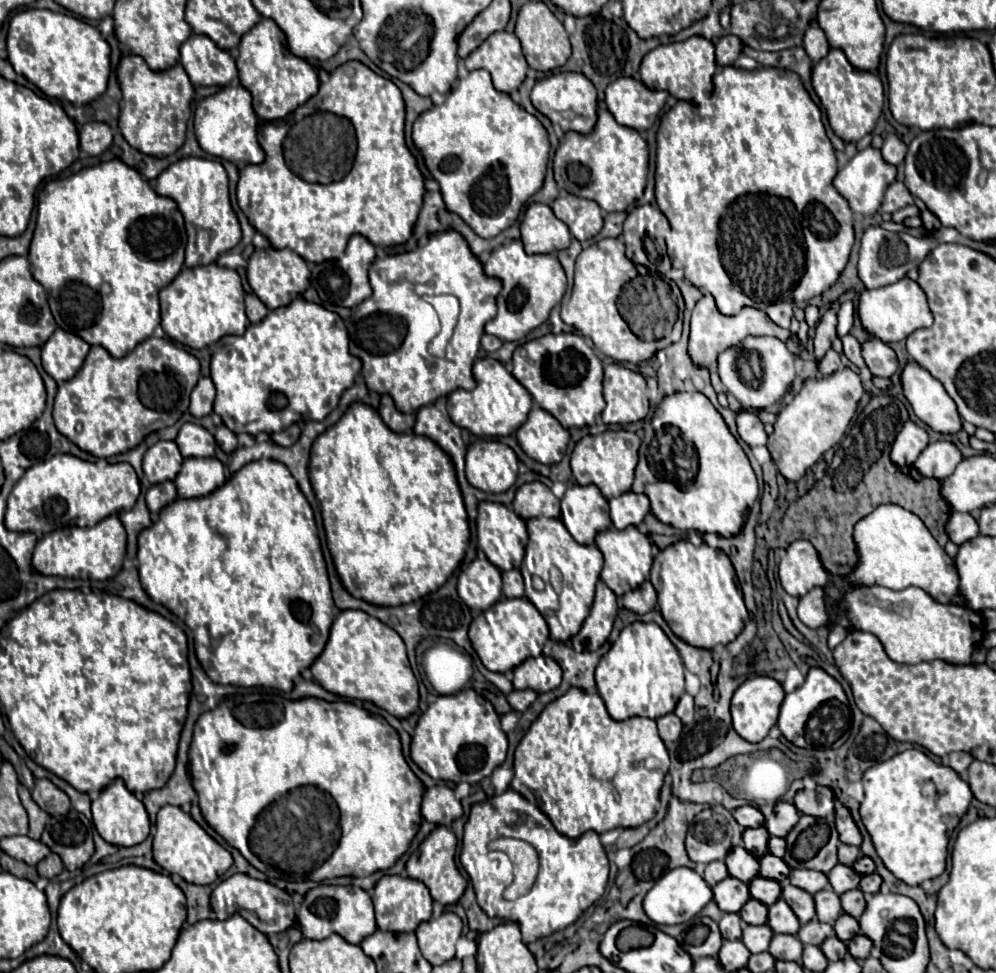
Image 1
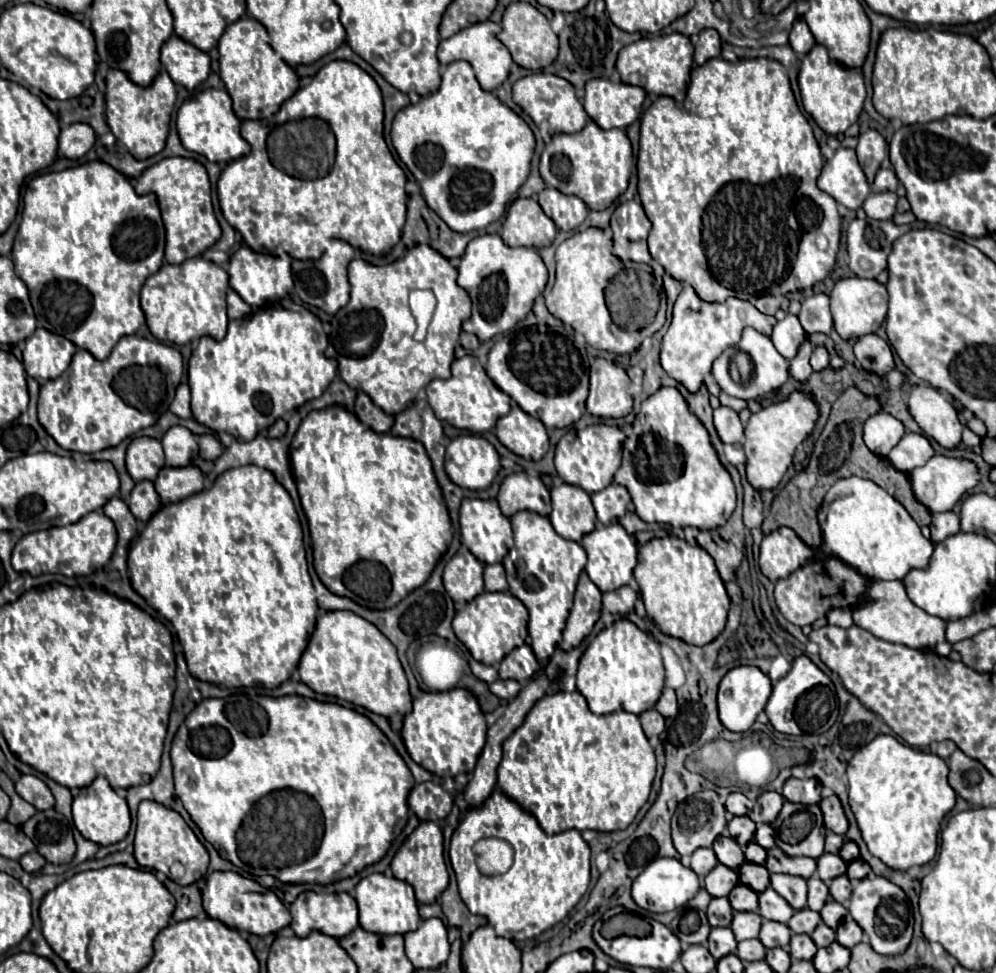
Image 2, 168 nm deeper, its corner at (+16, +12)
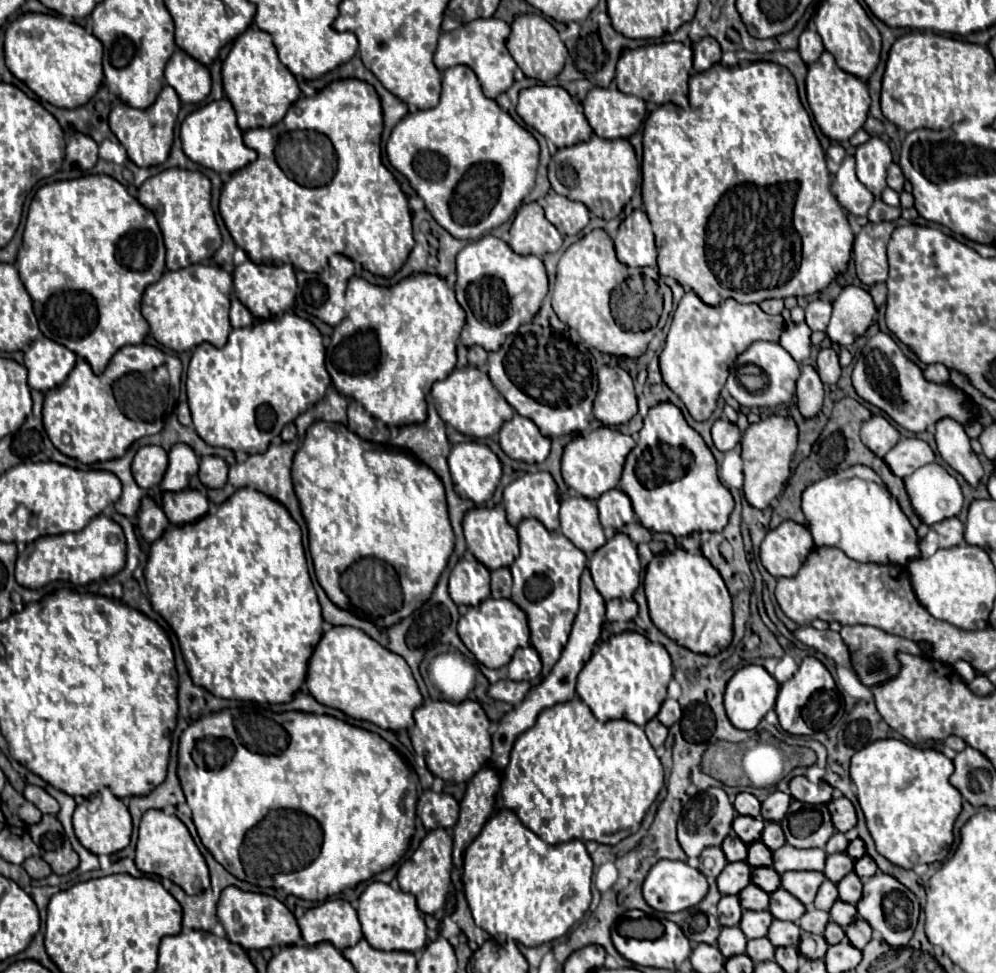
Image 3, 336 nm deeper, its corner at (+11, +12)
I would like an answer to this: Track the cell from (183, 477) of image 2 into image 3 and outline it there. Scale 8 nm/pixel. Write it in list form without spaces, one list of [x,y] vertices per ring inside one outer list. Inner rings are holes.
[[[185,490],[185,492],[167,492],[163,494],[163,512],[175,526],[195,524],[209,512],[209,502],[201,492]]]

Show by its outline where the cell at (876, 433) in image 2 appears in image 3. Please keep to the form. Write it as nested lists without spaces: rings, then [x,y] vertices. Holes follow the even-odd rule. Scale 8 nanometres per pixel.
[[[873,416],[863,424],[863,444],[883,458],[897,442],[899,442],[899,432],[883,418],[883,416]]]

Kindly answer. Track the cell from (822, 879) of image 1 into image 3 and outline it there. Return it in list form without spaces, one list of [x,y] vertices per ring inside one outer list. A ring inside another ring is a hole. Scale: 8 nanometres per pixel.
[[[791,844],[781,846],[779,850],[773,852],[773,868],[783,874],[789,870],[817,870],[823,872],[825,868],[827,854],[821,848],[809,848],[809,850],[799,850]]]

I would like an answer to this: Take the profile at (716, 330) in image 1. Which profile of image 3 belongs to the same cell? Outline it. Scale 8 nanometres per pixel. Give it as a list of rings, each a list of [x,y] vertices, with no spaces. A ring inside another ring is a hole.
[[[687,290],[673,314],[665,348],[659,354],[663,382],[685,404],[691,418],[703,422],[717,408],[717,398],[737,356],[757,340],[779,342],[783,326],[781,316],[769,316],[757,304],[725,300],[719,306],[707,306],[693,290]]]

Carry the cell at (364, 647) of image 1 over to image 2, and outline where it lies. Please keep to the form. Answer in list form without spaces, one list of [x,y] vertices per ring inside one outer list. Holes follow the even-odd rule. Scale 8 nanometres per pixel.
[[[350,610],[320,614],[316,630],[300,658],[298,672],[302,682],[314,692],[348,700],[374,714],[390,718],[392,714],[408,714],[412,710],[408,680],[394,644],[372,622]]]

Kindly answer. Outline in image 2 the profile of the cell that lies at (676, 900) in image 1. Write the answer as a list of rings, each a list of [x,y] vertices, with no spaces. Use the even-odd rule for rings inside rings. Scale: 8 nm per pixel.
[[[656,858],[632,884],[634,902],[648,912],[670,912],[684,906],[700,888],[700,880],[692,868],[686,868],[676,858]]]

